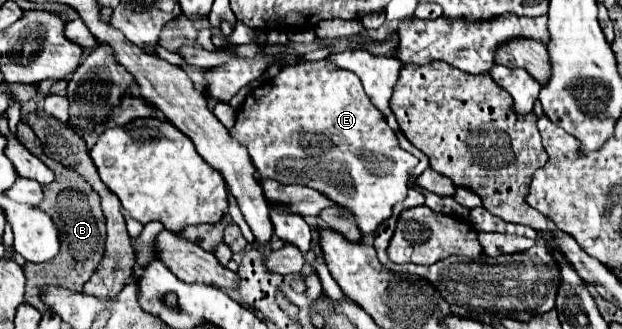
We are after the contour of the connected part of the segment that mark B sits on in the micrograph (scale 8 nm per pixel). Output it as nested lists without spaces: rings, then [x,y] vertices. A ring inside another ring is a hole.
[[[18,122],[18,132],[16,132],[18,140],[34,154],[38,156],[52,172],[54,172],[54,182],[50,182],[48,186],[44,186],[44,200],[56,204],[56,208],[44,208],[44,212],[48,212],[52,216],[52,222],[58,226],[58,230],[62,232],[62,244],[64,248],[60,248],[58,256],[44,262],[44,264],[28,264],[22,266],[24,276],[26,276],[26,294],[30,298],[30,292],[34,292],[34,298],[42,298],[42,288],[46,286],[58,286],[58,288],[68,288],[74,292],[82,292],[82,286],[88,282],[90,274],[94,274],[94,270],[98,268],[102,256],[104,256],[104,242],[106,242],[106,218],[102,214],[98,196],[94,194],[94,190],[88,186],[88,182],[84,178],[80,178],[80,174],[76,174],[74,170],[62,166],[60,162],[48,158],[40,146],[40,140],[36,138],[36,134],[30,130],[28,124]],[[62,194],[72,194],[74,198],[74,210],[62,210]]]

